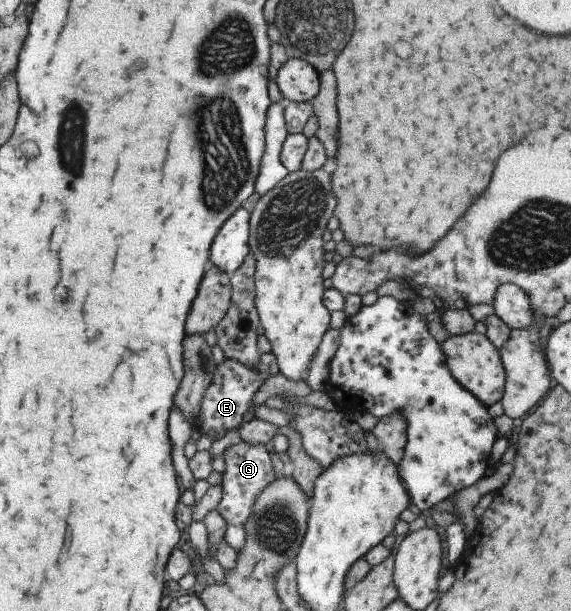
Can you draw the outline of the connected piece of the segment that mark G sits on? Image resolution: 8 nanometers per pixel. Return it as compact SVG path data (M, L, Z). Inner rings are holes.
M242 440L238 445L227 448L223 452L223 456L226 461L222 483L224 497L217 510L227 521L226 541L238 551L245 548L246 540L248 540L246 527L248 527L249 519L253 516L258 497L277 477L276 471L272 467L270 453L266 451L264 445L253 446Z

